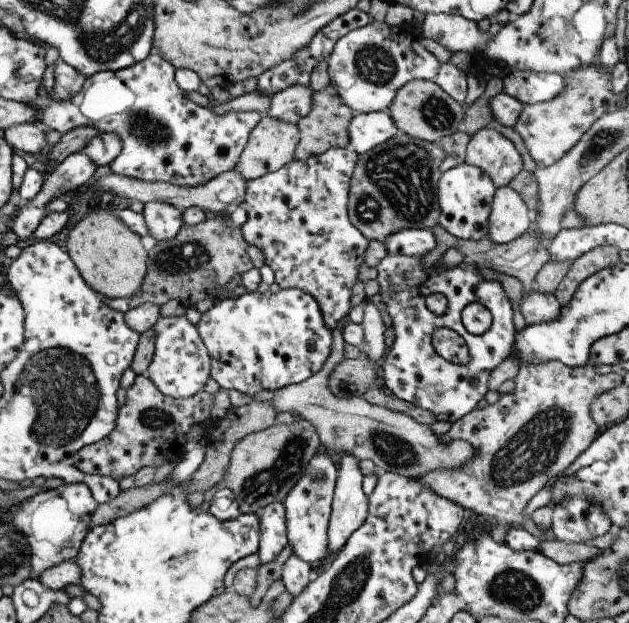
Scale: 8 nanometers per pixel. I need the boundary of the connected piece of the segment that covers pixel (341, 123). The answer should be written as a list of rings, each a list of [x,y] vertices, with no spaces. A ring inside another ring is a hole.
[[[332,83],[322,91],[313,92],[310,113],[296,123],[300,131],[300,141],[296,147],[295,159],[306,161],[312,155],[322,154],[332,147],[349,147],[348,127],[355,114],[350,107],[342,103]]]

